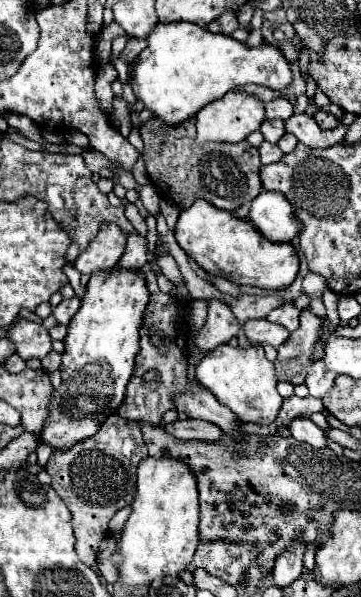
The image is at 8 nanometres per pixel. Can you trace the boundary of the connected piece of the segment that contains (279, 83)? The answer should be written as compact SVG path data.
M171 22L157 24L147 36L147 48L131 66L131 86L137 100L165 124L181 124L193 118L203 106L225 96L241 84L261 84L271 90L285 90L293 82L293 72L277 46L261 44L247 48L225 34L213 34L197 24Z

